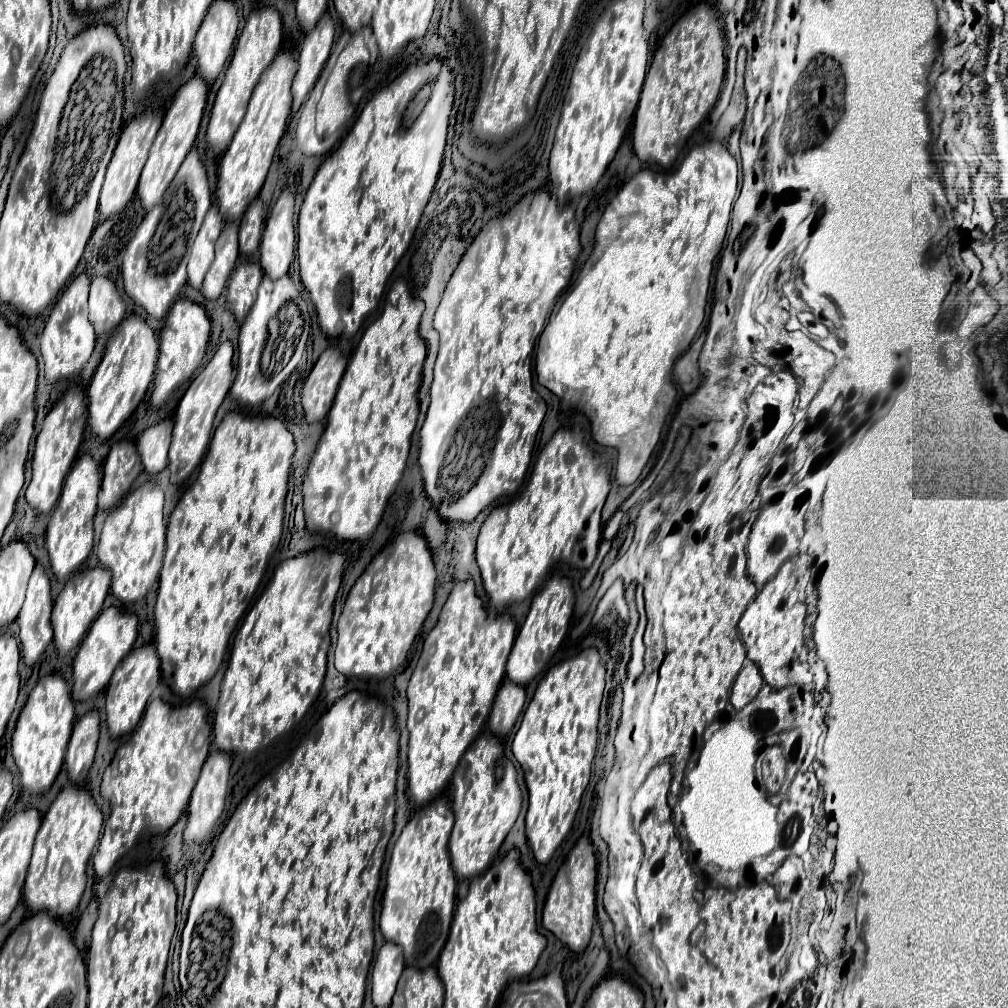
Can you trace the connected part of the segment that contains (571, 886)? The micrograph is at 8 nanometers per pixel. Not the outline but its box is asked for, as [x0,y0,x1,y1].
[543,837,597,953]

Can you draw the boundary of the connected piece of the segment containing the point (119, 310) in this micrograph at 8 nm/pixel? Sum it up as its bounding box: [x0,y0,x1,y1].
[89,277,125,335]

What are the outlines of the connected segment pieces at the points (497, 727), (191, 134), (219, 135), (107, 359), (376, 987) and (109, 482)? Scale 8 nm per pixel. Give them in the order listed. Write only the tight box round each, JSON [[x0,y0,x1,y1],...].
[[489,681,525,735],[136,75,207,211],[207,7,283,155],[87,315,159,439],[371,943,405,1007],[99,441,143,511]]

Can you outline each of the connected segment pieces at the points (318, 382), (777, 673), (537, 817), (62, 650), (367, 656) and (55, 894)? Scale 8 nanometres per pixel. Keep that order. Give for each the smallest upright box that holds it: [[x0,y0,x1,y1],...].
[[301,347,347,423],[739,561,811,689],[513,647,605,863],[51,567,111,657],[335,531,435,677],[23,785,103,917]]

